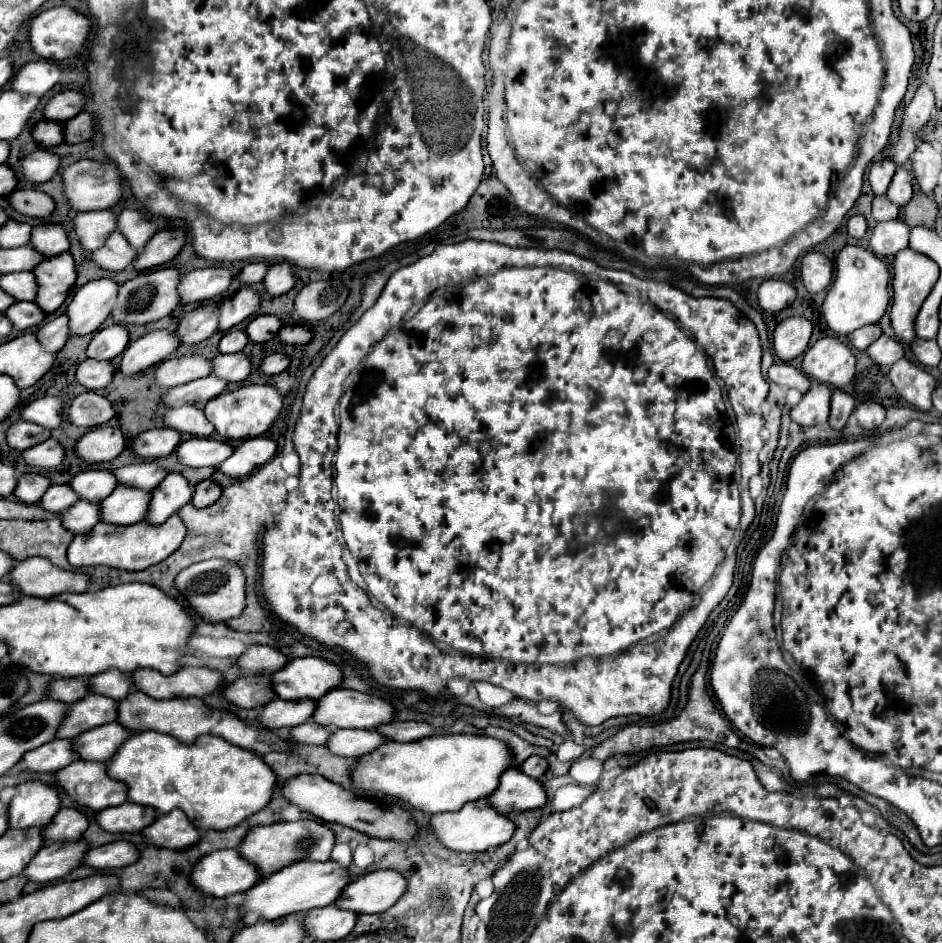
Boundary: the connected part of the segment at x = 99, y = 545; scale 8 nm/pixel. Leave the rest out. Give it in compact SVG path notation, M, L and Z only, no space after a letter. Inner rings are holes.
M172 516L172 520L166 520L164 524L150 524L146 520L132 524L132 526L116 526L116 524L106 524L100 522L96 524L88 534L78 534L74 536L70 548L68 548L68 562L76 568L84 566L112 566L112 568L122 568L122 570L146 570L162 560L166 560L176 548L182 544L186 536L184 522L180 516Z

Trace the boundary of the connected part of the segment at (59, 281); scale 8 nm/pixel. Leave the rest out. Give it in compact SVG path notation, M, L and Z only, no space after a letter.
M70 252L46 258L34 270L38 282L36 302L46 314L56 312L76 282L76 264Z

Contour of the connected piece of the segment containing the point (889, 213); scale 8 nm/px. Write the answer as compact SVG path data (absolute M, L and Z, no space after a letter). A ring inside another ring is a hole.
M874 196L872 202L872 216L878 222L886 222L886 220L894 220L900 212L900 206L896 206L894 202L890 202L886 196Z

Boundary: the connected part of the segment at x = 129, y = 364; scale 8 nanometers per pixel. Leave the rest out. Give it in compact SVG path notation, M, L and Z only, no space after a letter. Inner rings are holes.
M170 330L148 332L122 352L120 372L126 376L144 372L146 368L166 360L178 346L180 346L180 338L176 332Z

